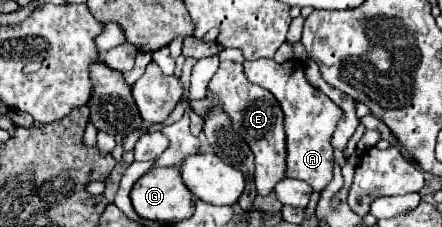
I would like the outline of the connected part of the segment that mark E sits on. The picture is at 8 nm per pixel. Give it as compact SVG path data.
M221 61L217 73L209 81L207 97L201 101L191 101L191 109L205 117L211 115L219 105L229 115L233 129L249 143L253 155L255 155L255 187L257 195L267 195L273 191L275 183L285 177L285 131L283 131L283 111L277 103L277 99L263 87L253 85L245 73L241 63L233 61Z

